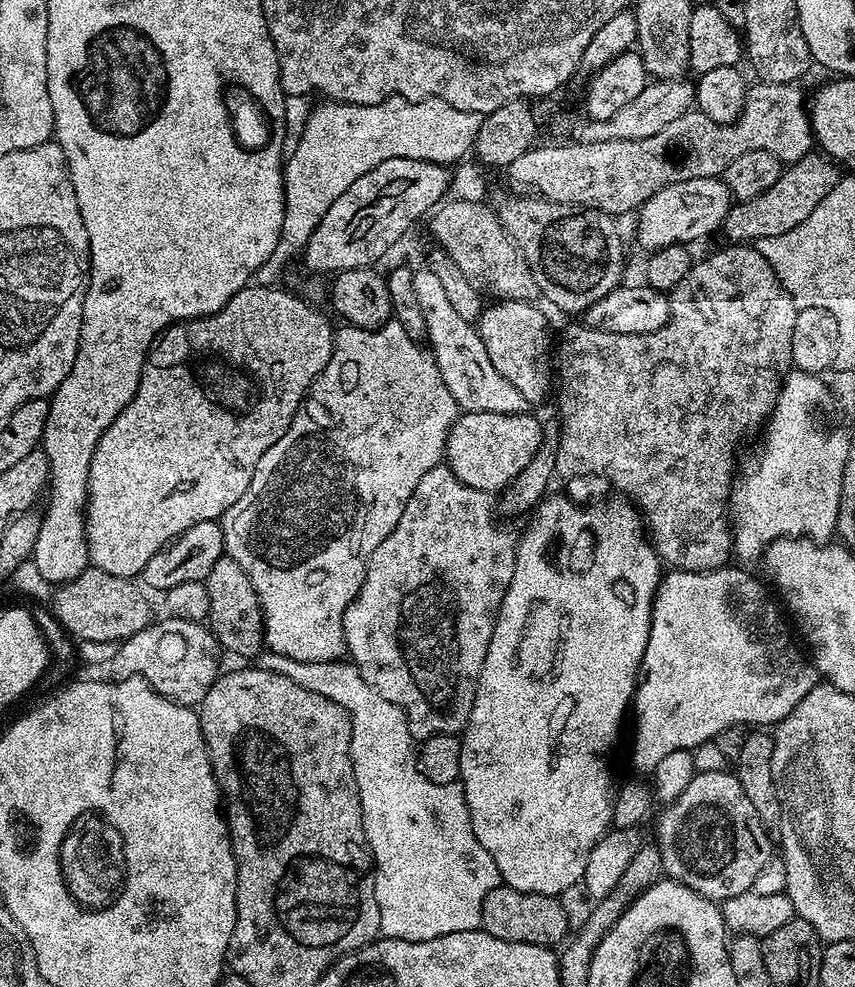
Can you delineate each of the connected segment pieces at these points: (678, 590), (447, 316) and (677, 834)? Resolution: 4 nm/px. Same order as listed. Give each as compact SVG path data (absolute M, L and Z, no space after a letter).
M725 566L716 568L713 572L678 572L668 570L661 575L660 584L656 588L656 597L652 603L652 625L650 626L650 638L646 642L646 654L640 663L640 675L634 693L634 712L636 708L636 737L632 740L632 760L646 774L656 769L658 762L675 751L694 749L700 744L706 744L717 739L719 732L727 728L736 728L739 724L752 724L748 726L775 726L814 690L818 683L816 665L807 655L800 653L801 645L792 641L788 633L789 621L782 611L781 605L768 597L768 592L748 572L740 568Z
M427 266L414 271L414 291L418 294L420 309L424 311L430 351L436 357L436 365L442 374L442 382L446 382L446 390L454 394L457 409L465 412L485 412L486 414L514 414L528 412L530 405L494 368L486 352L486 346L477 331L477 325L466 322L462 314L458 314L452 303L446 298L446 289L435 274L430 274Z
M731 771L696 772L686 790L664 808L665 812L656 820L656 837L654 843L662 854L664 876L677 880L680 884L690 886L707 900L723 902L734 898L734 894L752 891L754 878L774 859L774 840L758 818L758 810L746 798L742 782Z

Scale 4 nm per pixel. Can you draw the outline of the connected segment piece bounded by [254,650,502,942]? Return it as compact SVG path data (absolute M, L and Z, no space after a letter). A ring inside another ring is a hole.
M271 650L261 651L255 657L255 667L270 670L274 674L282 674L282 678L290 678L303 684L306 690L322 694L338 706L348 711L352 718L352 765L354 778L360 795L362 806L362 822L368 840L392 840L396 848L404 844L408 852L404 852L404 860L408 860L408 868L416 868L420 872L420 856L424 852L412 852L412 848L424 848L428 840L440 840L440 848L444 848L444 840L452 840L448 848L456 852L456 880L392 880L392 876L384 876L384 880L374 882L374 894L380 911L380 931L389 940L409 940L422 942L430 938L442 938L446 934L454 934L462 930L480 928L482 922L482 902L490 890L501 887L502 881L498 866L494 866L494 858L478 842L474 834L474 826L470 822L470 814L464 797L464 787L460 783L436 785L421 772L418 763L418 748L408 729L404 711L398 706L387 703L374 686L362 678L359 668L343 659L330 662L298 662L294 658L286 658L286 654L278 654ZM456 840L472 840L472 848L456 848Z

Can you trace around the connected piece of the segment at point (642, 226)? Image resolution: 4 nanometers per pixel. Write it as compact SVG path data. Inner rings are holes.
M720 176L686 178L686 182L667 184L639 208L635 217L636 240L647 250L670 247L671 244L691 245L691 240L702 239L715 228L717 231L733 203L734 197Z

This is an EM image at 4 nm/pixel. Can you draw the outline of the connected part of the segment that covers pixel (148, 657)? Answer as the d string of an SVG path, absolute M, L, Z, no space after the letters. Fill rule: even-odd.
M175 618L157 619L146 626L146 630L138 630L129 640L119 641L114 658L110 661L110 668L124 676L141 676L152 689L162 694L167 700L175 704L199 705L202 698L206 698L206 690L221 675L220 656L222 649L211 628L204 622L186 622Z

